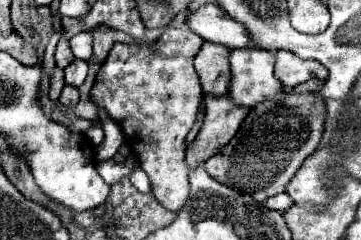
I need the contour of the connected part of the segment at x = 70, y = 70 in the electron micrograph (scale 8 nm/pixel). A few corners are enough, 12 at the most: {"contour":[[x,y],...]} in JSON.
{"contour":[[73,60],[65,68],[65,82],[81,86],[87,76],[87,62]]}

